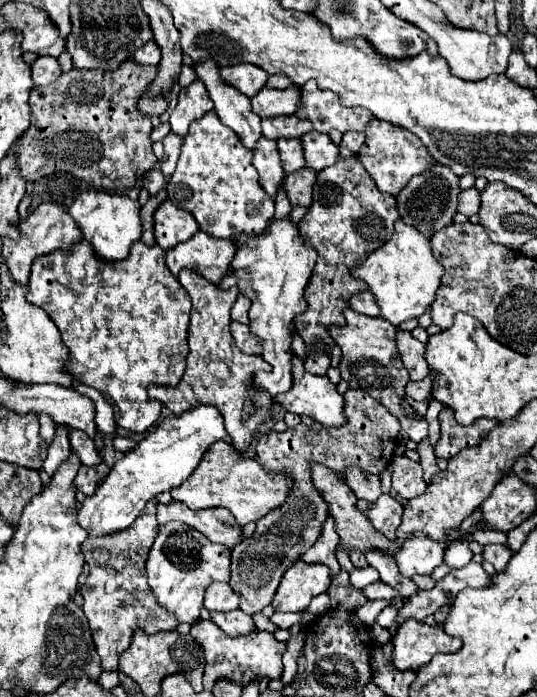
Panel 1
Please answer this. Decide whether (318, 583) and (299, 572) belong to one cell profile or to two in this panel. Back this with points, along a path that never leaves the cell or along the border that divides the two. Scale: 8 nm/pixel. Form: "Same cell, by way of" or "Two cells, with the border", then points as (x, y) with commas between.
Same cell, by way of (307, 579)

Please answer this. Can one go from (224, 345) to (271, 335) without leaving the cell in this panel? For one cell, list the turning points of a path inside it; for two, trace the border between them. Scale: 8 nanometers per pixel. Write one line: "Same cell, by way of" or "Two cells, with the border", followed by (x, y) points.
Two cells, with the border (260, 355), (268, 364), (271, 364), (272, 369), (255, 375), (255, 387), (261, 391), (268, 392), (275, 399)

